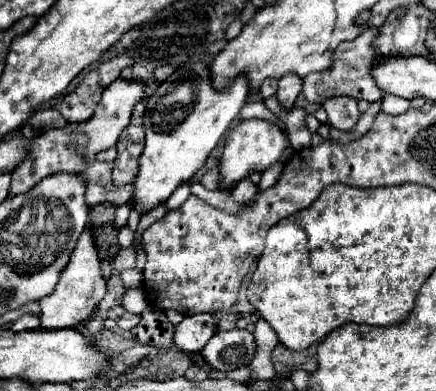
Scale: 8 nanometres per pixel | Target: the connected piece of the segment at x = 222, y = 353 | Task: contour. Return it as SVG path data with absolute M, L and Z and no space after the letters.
M232 328L228 332L216 332L202 350L202 356L212 368L228 372L240 366L248 366L256 354L254 336L248 330Z

